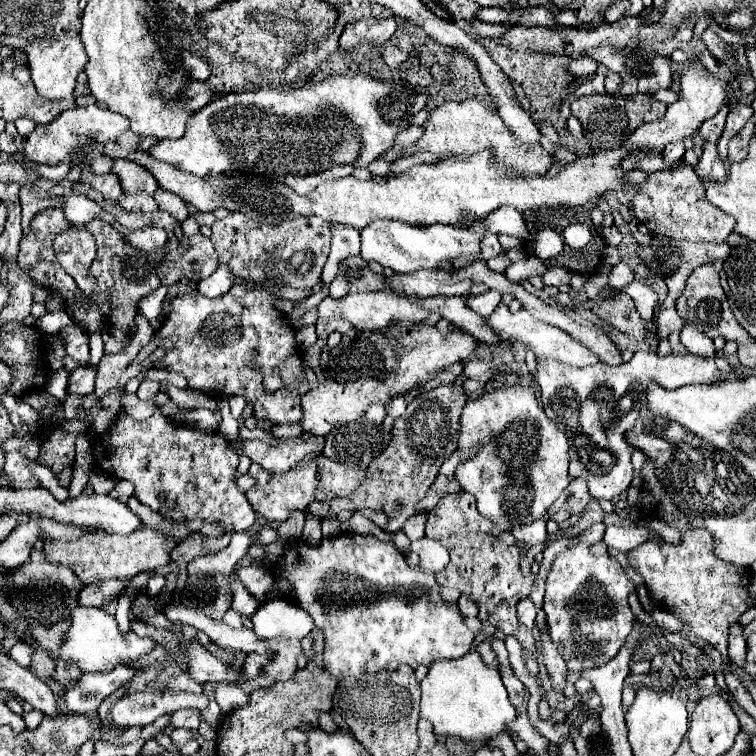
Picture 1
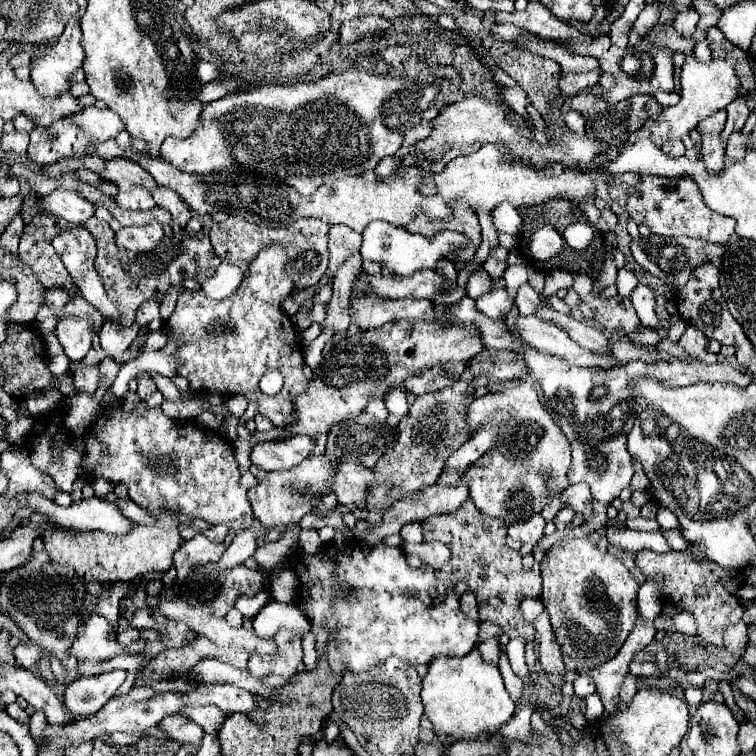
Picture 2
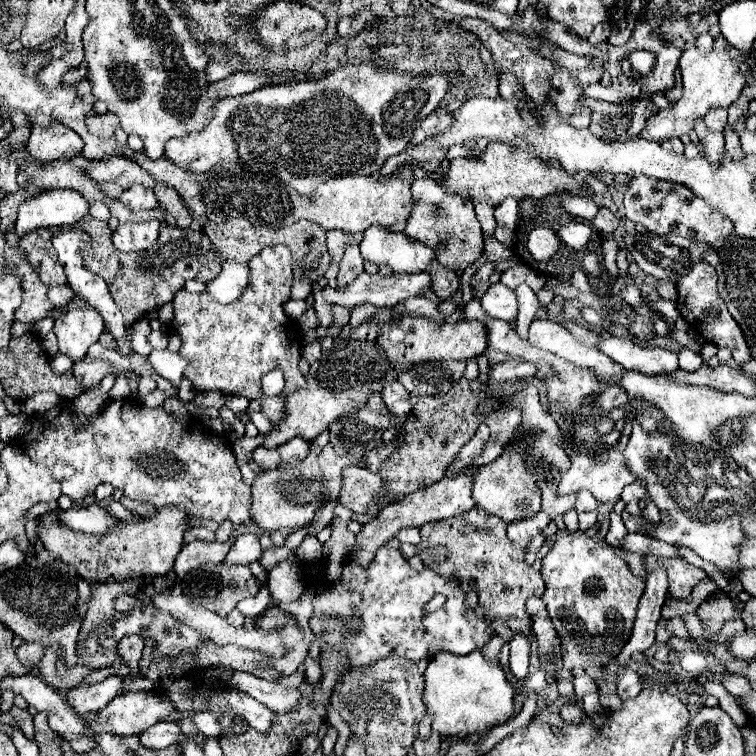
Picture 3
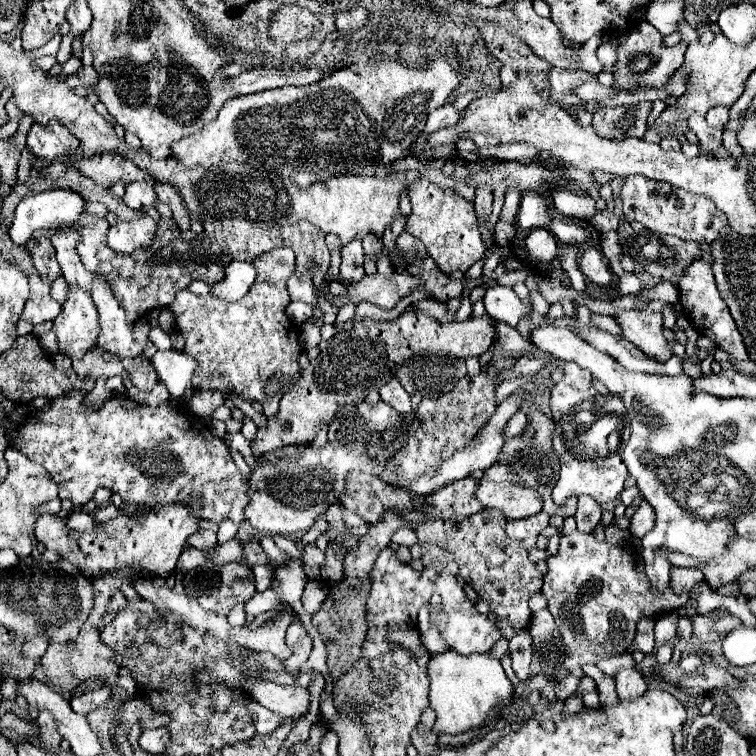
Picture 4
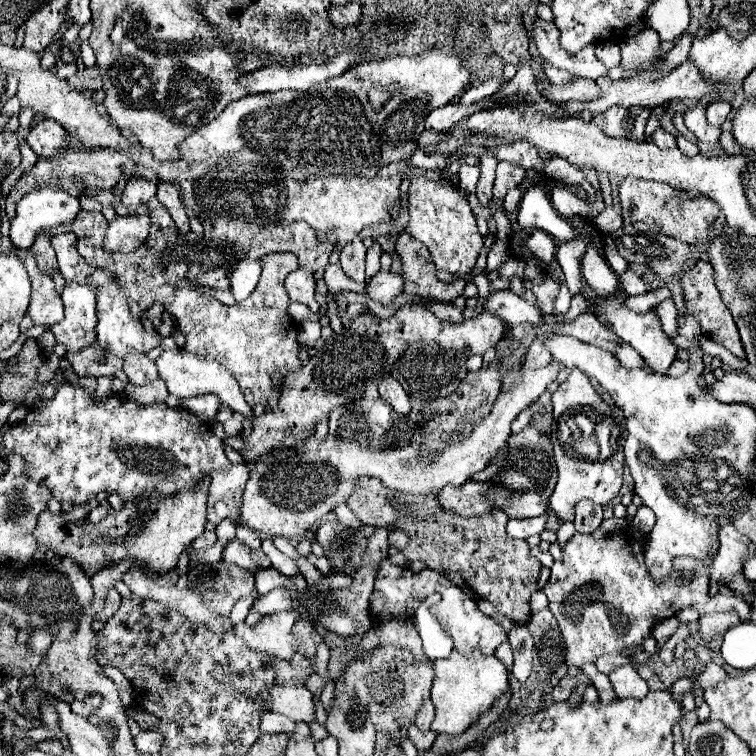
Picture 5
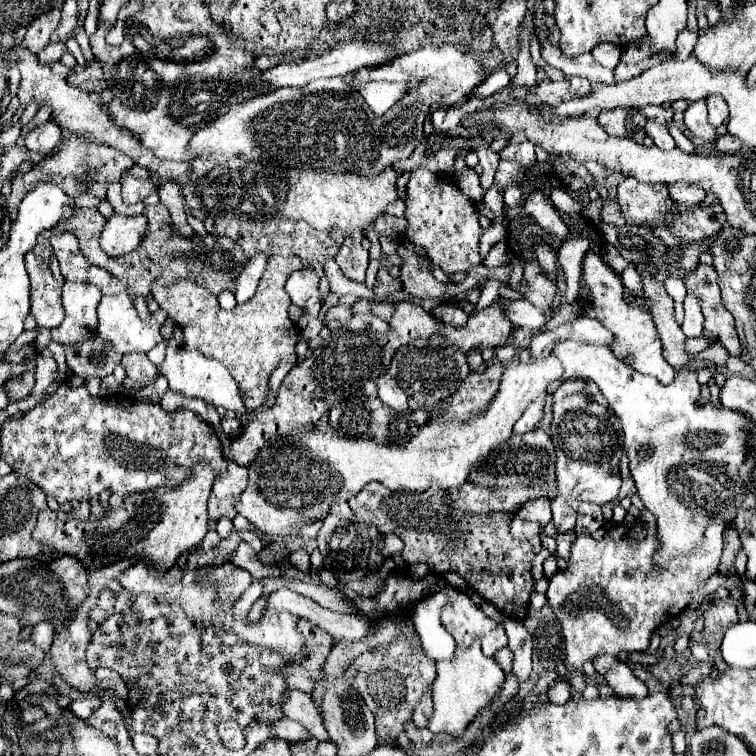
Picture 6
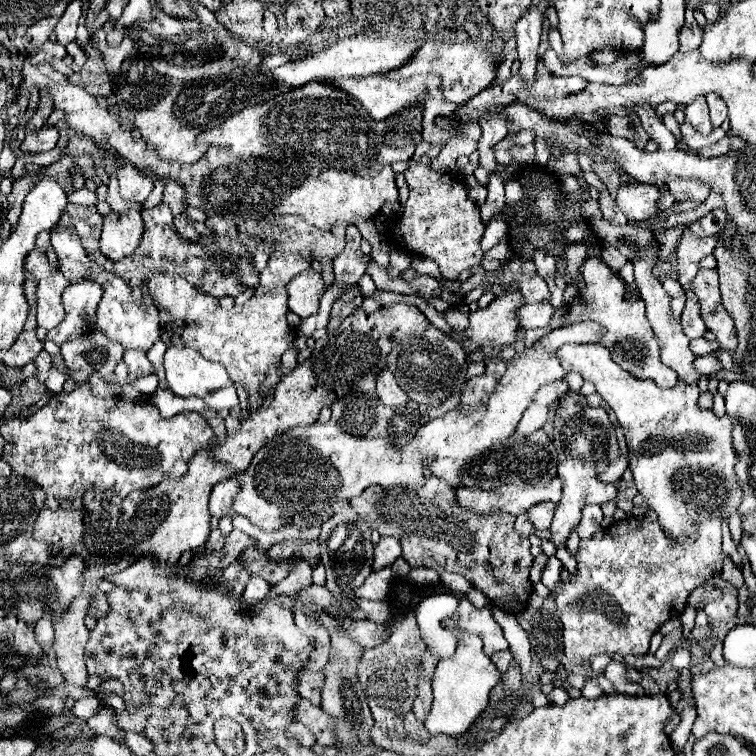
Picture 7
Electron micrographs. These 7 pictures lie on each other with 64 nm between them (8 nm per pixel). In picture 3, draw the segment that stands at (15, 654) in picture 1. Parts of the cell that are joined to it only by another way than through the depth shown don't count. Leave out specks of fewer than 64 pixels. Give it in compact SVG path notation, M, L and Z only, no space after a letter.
M24 642L22 646L16 648L16 654L20 658L22 664L26 666L36 666L44 654L44 648L40 644L34 644L34 642Z

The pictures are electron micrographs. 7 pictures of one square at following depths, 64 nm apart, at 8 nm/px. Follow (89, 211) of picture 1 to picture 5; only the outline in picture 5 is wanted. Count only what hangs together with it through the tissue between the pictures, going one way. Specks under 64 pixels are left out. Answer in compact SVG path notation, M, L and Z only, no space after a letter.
M40 188L40 190L26 194L18 202L16 216L10 222L10 240L12 240L14 248L30 248L30 244L34 242L34 236L40 230L48 230L48 228L72 222L76 218L78 210L80 210L80 200L76 196L70 196L68 192L60 190L60 188Z

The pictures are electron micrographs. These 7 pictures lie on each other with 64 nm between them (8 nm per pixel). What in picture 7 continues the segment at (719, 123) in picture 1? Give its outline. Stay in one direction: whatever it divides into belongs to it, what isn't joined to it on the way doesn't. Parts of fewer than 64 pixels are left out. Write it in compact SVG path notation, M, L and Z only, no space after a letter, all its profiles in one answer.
M706 94L708 106L710 106L710 120L712 126L720 126L726 118L728 118L728 110L726 110L726 102L718 96L718 94Z

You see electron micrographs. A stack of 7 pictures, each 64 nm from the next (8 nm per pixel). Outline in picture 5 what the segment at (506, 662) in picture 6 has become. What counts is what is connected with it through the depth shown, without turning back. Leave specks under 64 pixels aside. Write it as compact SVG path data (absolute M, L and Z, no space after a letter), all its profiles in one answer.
M504 640L504 642L502 642L498 648L496 648L494 656L496 656L498 660L502 660L502 662L506 664L506 668L508 668L508 670L512 668L512 650L510 650L510 644L508 644L508 640Z

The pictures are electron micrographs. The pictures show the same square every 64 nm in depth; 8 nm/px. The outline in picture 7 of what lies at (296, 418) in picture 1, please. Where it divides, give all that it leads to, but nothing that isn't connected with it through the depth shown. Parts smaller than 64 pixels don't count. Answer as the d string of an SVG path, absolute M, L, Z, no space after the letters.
M298 254L288 256L270 256L266 270L260 274L260 284L254 290L254 296L230 310L220 308L218 298L200 292L182 276L164 276L158 278L154 286L150 286L152 296L174 320L184 322L182 340L188 348L198 350L202 356L214 362L222 362L234 382L238 382L248 392L248 408L254 410L262 406L264 394L260 392L262 382L268 376L268 370L280 364L280 358L293 347L296 332L288 326L288 294L286 284L300 272L304 272L308 264Z

